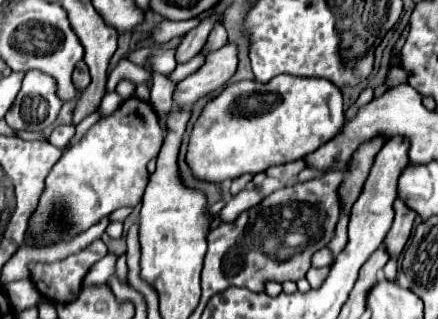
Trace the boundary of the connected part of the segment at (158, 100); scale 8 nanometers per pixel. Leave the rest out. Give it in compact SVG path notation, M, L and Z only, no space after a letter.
M152 74L152 76L154 76L154 82L152 82L152 92L150 92L150 102L154 110L162 116L172 110L172 94L174 94L176 82L164 74Z

